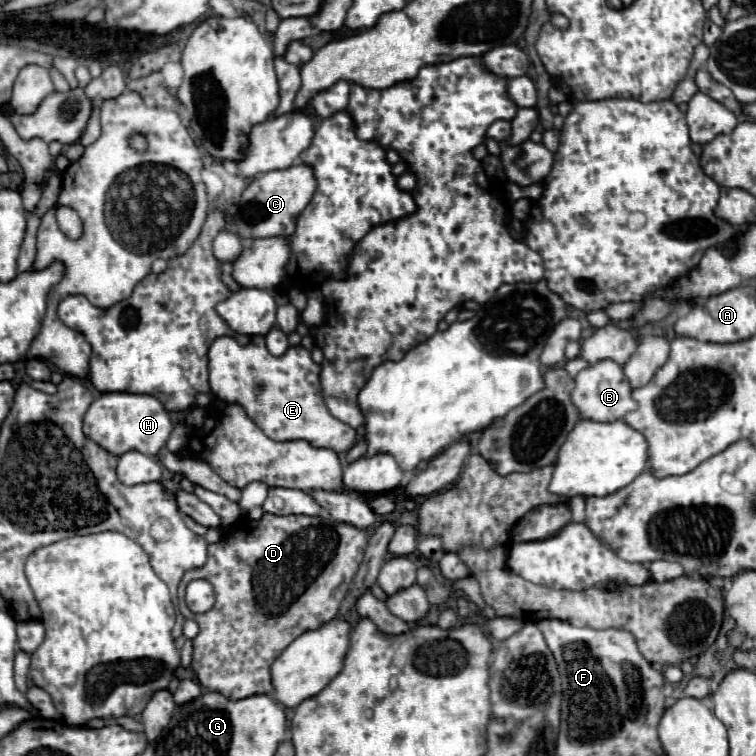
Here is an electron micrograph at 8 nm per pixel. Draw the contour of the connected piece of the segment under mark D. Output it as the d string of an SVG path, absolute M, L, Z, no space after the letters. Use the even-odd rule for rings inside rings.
M263 513L263 517L257 519L257 521L253 521L253 519L249 519L249 523L239 523L239 521L237 521L231 529L227 529L217 543L211 543L211 545L209 545L209 559L207 559L207 563L205 563L203 567L199 567L199 569L187 571L187 573L183 575L183 579L181 579L181 583L179 583L179 609L181 609L181 613L183 613L187 619L195 619L195 621L199 623L199 627L201 627L199 635L193 639L193 671L195 671L199 683L201 683L205 689L217 691L217 693L221 693L221 695L225 695L225 697L229 697L229 699L245 699L245 697L257 695L257 693L265 693L265 695L273 693L271 673L269 673L271 663L281 655L281 651L283 651L295 637L299 637L301 633L305 633L305 631L309 631L309 629L317 629L317 627L321 627L323 623L335 619L335 615L339 613L341 601L345 599L345 595L347 595L347 591L349 591L349 587L351 587L351 583L353 583L353 577L355 577L355 573L357 573L357 569L359 569L359 565L361 565L361 561L363 561L363 553L365 553L365 549L367 549L367 541L369 541L369 533L367 533L365 529L353 527L353 525L349 525L349 523L337 523L337 521L333 521L327 513L321 513L321 515L317 515L317 517L309 517L309 515L271 515L271 513ZM193 579L207 579L207 581L211 581L211 585L215 587L215 605L213 605L207 613L201 613L201 615L191 613L189 607L185 605L185 587L187 587L187 583L193 581Z

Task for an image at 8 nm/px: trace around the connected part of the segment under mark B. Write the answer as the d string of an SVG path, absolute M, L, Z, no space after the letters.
M605 359L579 371L579 375L575 377L573 405L577 405L583 419L589 417L591 421L617 421L625 417L625 413L637 409L637 401L631 397L631 391L633 389L623 373L623 367L611 359Z

